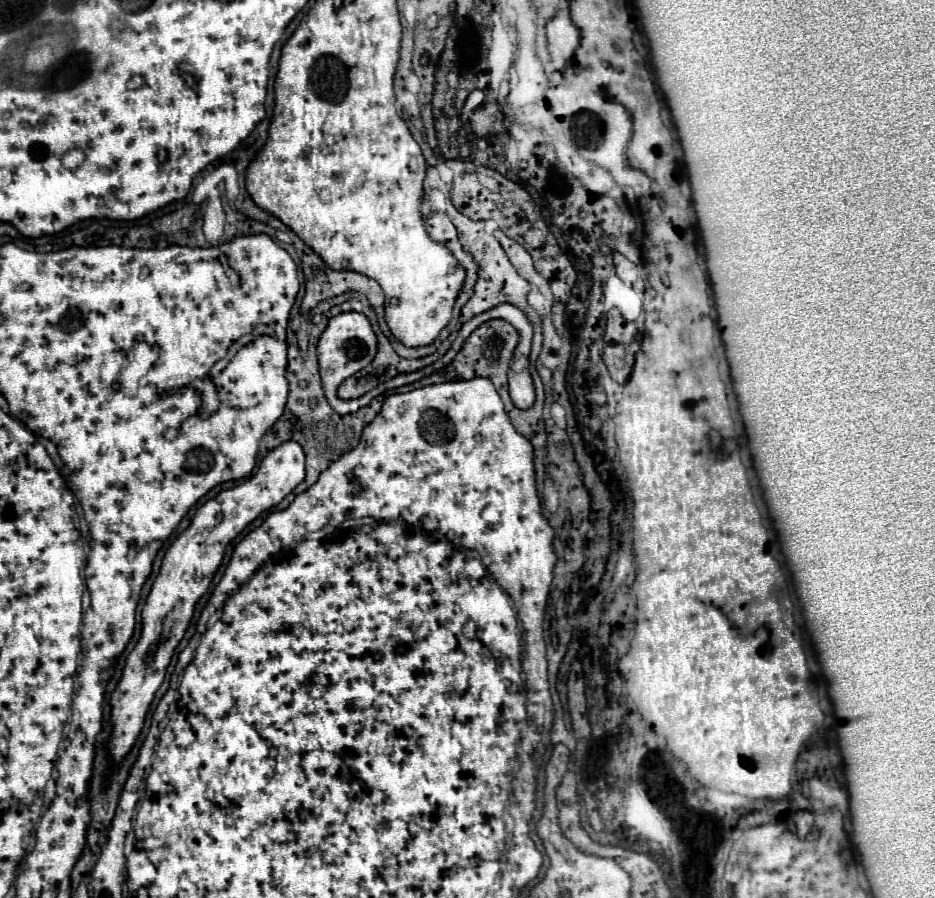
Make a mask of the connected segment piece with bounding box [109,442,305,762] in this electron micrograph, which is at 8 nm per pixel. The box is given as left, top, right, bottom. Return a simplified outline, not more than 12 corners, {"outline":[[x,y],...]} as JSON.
{"outline":[[297,442],[207,500],[169,546],[111,694],[135,744],[227,544],[305,478]]}

